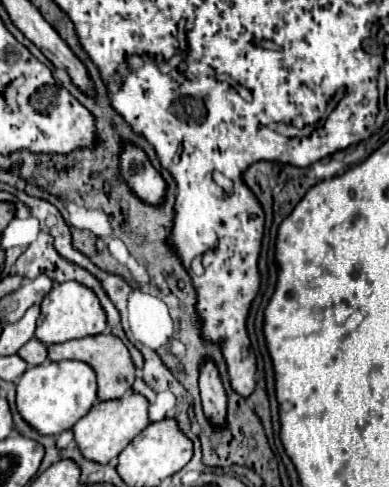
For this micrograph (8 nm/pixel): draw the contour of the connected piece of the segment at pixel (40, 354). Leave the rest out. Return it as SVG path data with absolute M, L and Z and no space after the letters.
M32 338L32 340L28 340L28 342L18 350L18 356L20 356L28 366L40 366L40 364L48 358L48 352L46 352L46 346L40 344L40 340Z

